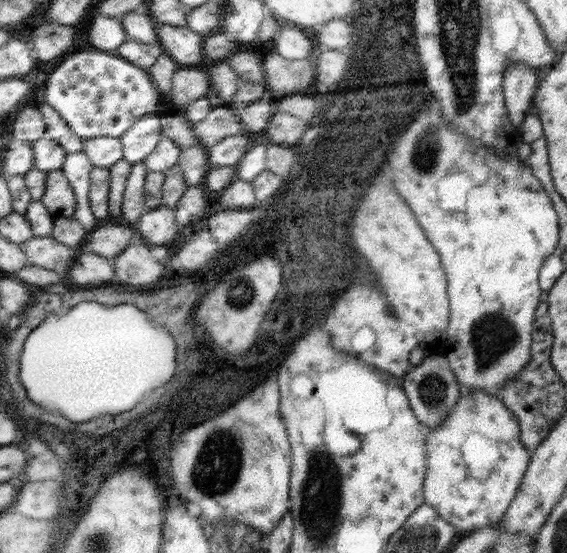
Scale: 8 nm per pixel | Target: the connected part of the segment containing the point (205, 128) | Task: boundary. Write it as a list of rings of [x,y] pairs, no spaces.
[[[213,106],[211,112],[199,122],[195,122],[192,131],[198,144],[206,150],[215,146],[227,136],[244,133],[244,124],[228,106]]]

